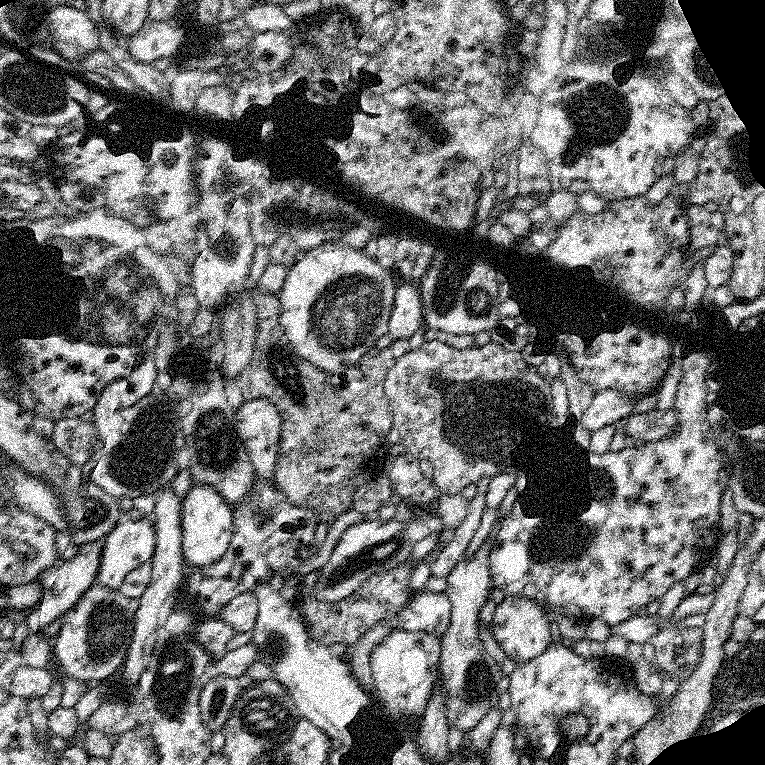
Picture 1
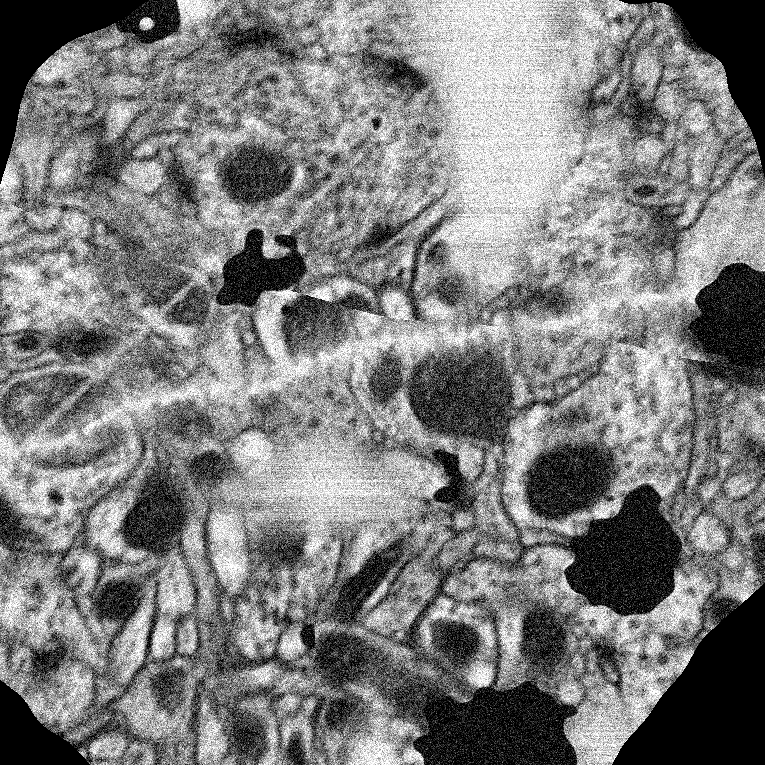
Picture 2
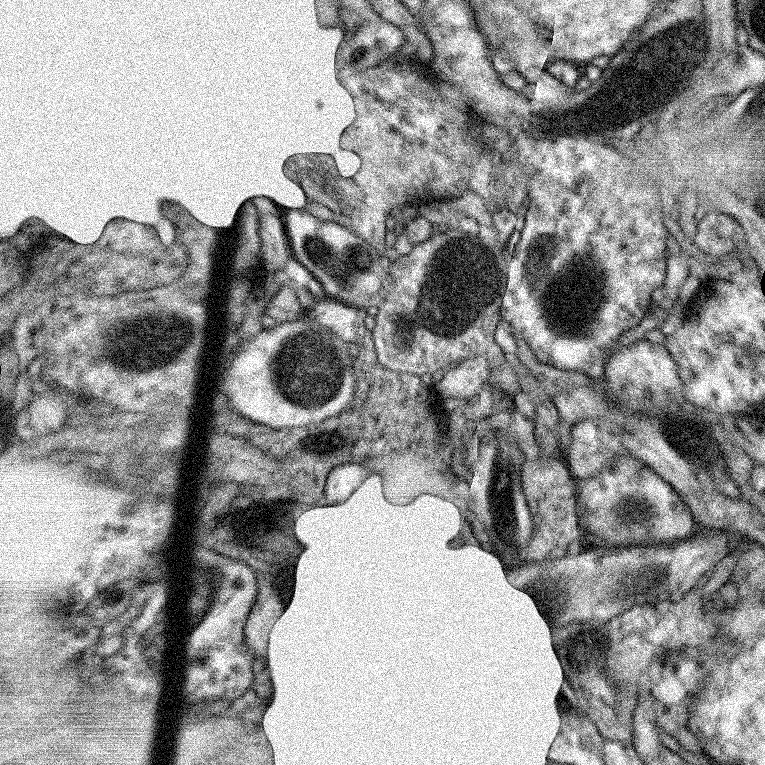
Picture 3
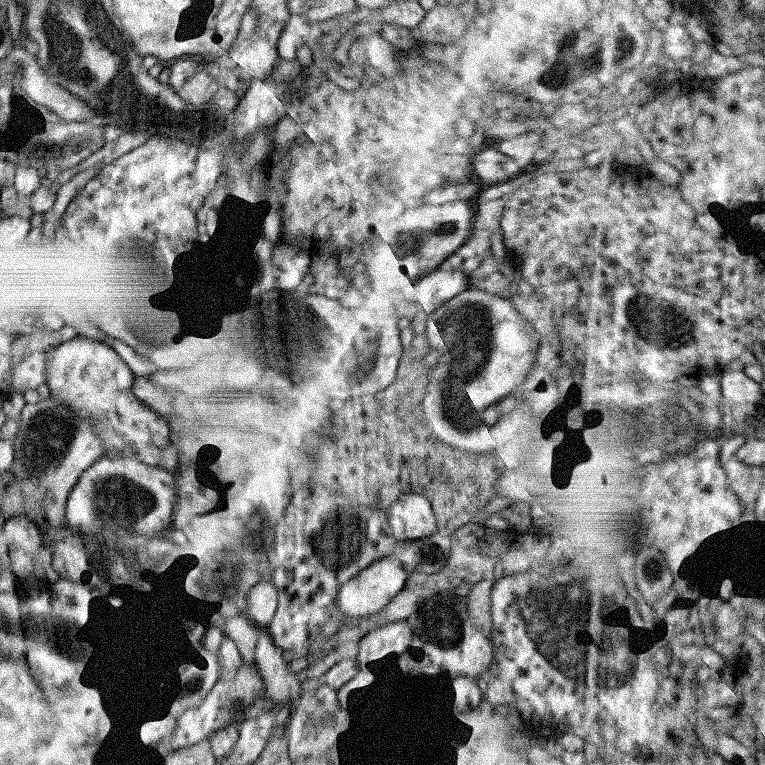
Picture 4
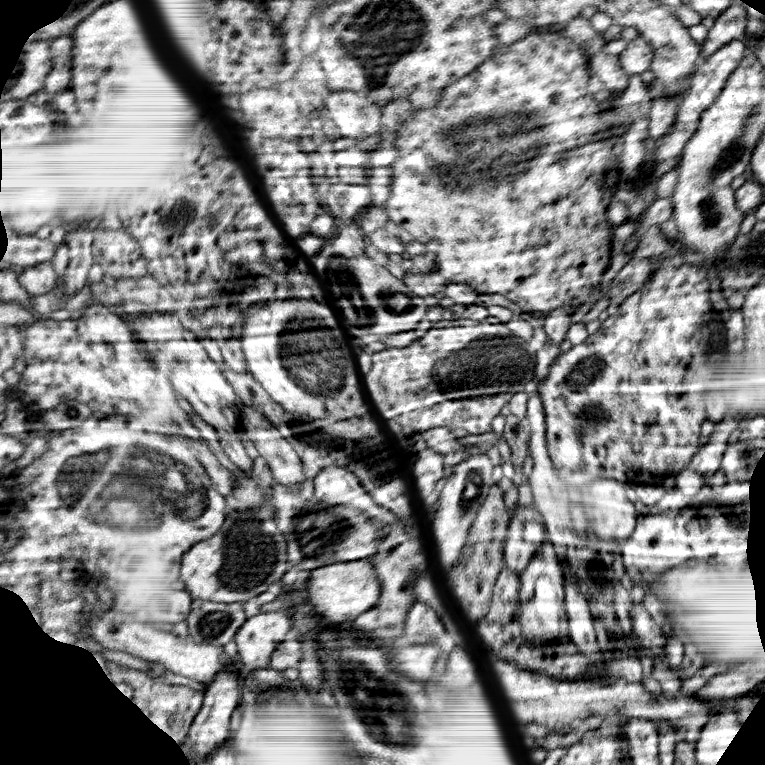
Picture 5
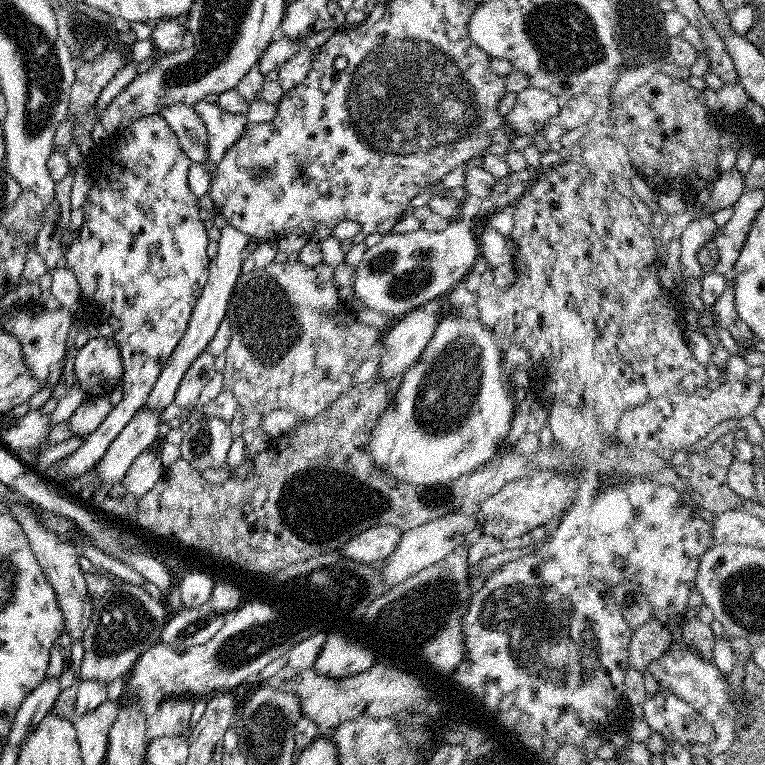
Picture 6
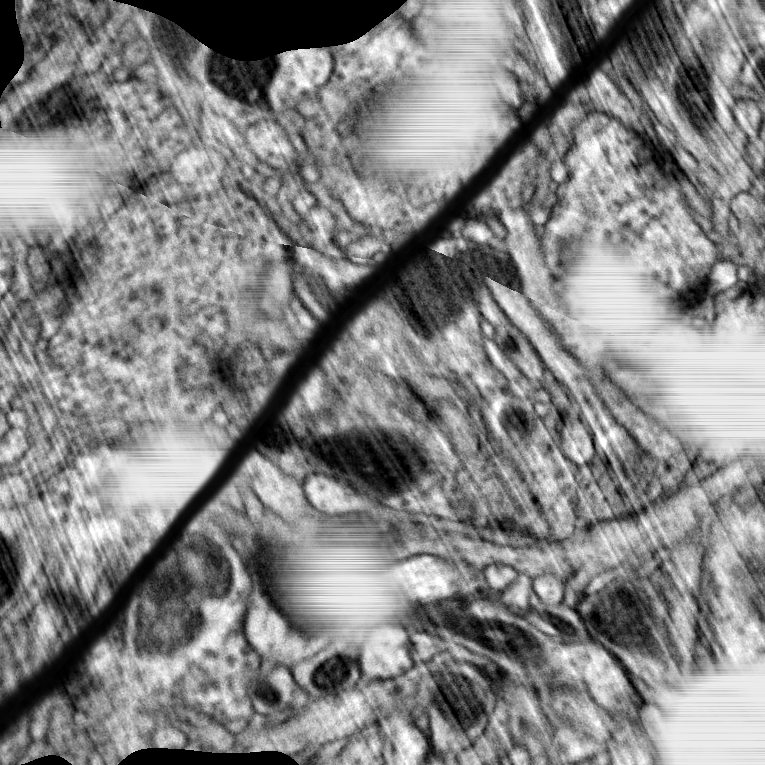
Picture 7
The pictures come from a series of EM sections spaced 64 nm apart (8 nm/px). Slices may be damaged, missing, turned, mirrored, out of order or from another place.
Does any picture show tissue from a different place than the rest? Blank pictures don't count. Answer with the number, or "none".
none

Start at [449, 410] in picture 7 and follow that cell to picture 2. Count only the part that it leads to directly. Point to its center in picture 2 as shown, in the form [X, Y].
[295, 546]

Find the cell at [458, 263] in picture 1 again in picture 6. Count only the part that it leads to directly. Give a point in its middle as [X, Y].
[415, 269]

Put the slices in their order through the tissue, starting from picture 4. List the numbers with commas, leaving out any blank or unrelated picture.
4, 2, 3, 1, 5, 7, 6

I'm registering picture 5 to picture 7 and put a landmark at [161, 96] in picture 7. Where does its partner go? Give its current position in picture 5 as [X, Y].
[278, 33]

